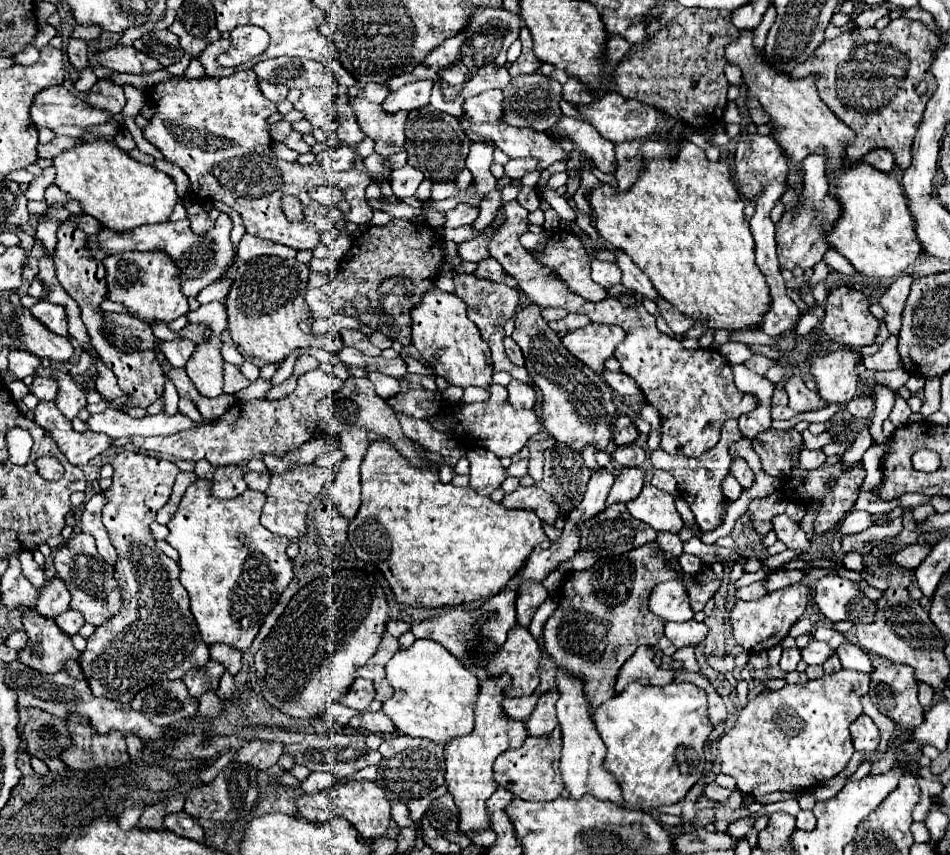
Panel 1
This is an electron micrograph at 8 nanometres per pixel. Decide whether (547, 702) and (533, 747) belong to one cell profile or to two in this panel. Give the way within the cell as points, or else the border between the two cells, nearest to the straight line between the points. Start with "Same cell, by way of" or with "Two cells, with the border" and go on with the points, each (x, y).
Two cells, with the border (529, 736), (542, 737), (542, 735), (549, 735), (550, 733), (552, 733), (552, 731), (554, 731), (554, 729), (557, 726), (559, 726)

